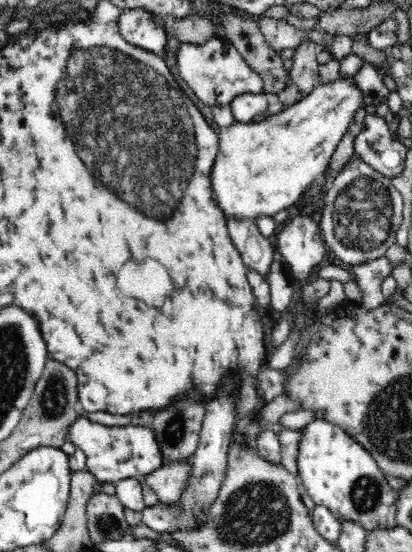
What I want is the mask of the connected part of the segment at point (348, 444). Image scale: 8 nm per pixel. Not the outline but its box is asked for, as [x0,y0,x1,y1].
[296,419,396,531]

